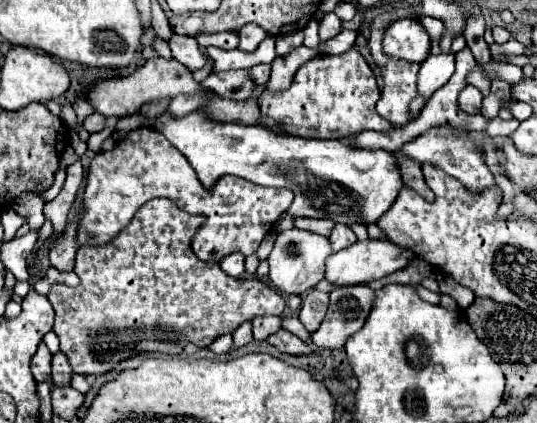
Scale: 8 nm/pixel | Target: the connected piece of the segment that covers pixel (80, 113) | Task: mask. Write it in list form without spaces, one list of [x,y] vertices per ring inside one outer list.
[[[79,96],[77,100],[75,100],[75,104],[73,104],[73,108],[75,108],[75,112],[77,112],[77,120],[79,120],[79,126],[81,126],[81,122],[83,122],[83,118],[85,116],[89,116],[89,114],[93,114],[95,110],[87,104],[87,100],[83,98],[83,96]]]

